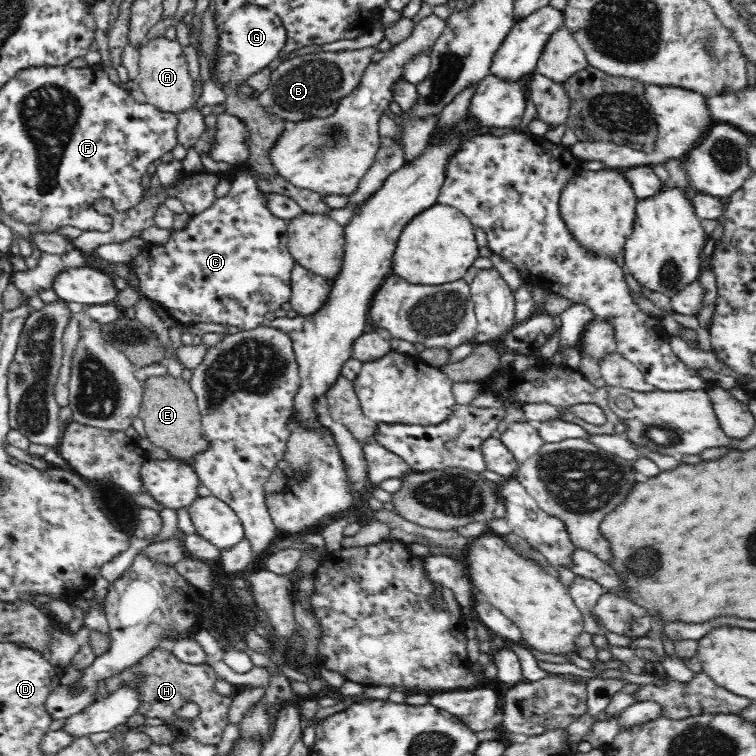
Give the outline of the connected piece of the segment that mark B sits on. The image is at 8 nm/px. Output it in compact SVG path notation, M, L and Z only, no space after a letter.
M365 47L355 50L322 51L290 58L277 65L276 70L271 72L268 88L263 93L255 94L255 101L266 112L289 124L312 118L326 118L335 112L342 98L346 98L358 88L366 68L373 63L372 54L376 52L379 51L374 47Z

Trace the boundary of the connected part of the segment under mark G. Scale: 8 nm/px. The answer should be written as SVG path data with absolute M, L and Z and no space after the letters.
M248 6L239 9L228 17L228 21L217 25L218 49L216 55L217 64L211 67L212 78L218 84L230 84L240 88L241 82L250 74L256 74L258 70L269 67L276 60L278 53L287 44L287 28L282 20L273 11L268 11L258 6Z

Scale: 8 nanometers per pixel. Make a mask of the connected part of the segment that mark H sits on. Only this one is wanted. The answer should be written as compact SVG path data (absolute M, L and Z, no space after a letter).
M155 648L135 666L129 667L112 678L106 678L105 684L108 691L115 689L120 683L138 685L142 693L142 702L136 711L144 713L146 718L162 718L162 722L166 725L178 717L176 712L186 702L194 702L199 708L199 714L190 718L190 726L185 736L190 736L201 744L215 746L217 742L220 742L224 728L228 726L227 712L232 703L229 696L216 691L214 687L216 680L217 675L210 665L187 663L172 654L171 650Z

